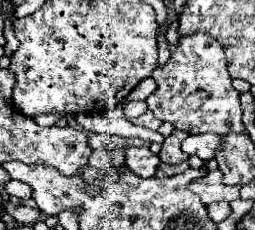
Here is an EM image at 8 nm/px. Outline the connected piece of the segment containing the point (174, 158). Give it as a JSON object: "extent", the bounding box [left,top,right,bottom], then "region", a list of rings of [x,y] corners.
{"extent":[160,130,188,164],"region":[[[174,130],[162,144],[162,152],[160,152],[160,160],[168,162],[168,164],[180,164],[184,160],[188,160],[188,154],[182,152],[182,140],[188,134],[184,134],[184,130]]]}

